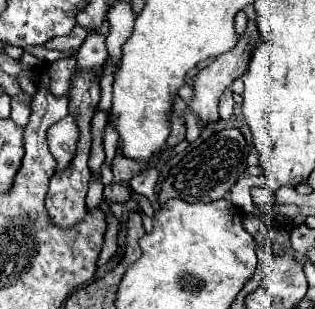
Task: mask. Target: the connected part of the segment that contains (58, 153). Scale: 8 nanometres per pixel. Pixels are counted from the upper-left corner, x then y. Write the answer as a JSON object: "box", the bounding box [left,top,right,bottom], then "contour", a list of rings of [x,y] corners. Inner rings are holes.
{"box":[47,113,79,173],"contour":[[[67,113],[67,117],[63,117],[59,123],[55,123],[49,129],[47,139],[49,139],[49,151],[57,161],[55,173],[63,173],[71,165],[73,155],[77,151],[77,143],[79,143],[77,117]]]}

